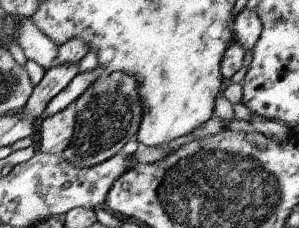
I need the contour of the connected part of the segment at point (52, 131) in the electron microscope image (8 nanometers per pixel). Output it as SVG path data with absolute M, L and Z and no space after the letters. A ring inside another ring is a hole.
M76 102L47 117L40 125L40 152L43 154L61 153L70 145L77 125Z

